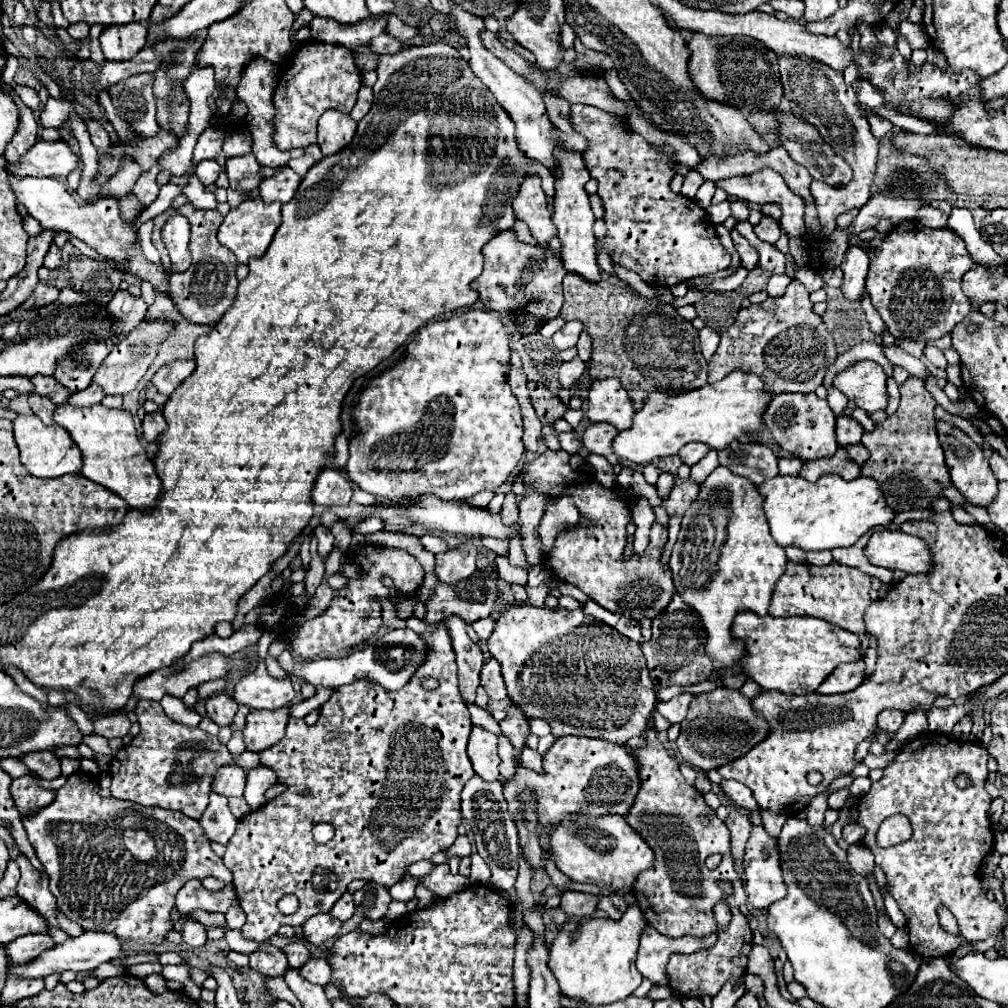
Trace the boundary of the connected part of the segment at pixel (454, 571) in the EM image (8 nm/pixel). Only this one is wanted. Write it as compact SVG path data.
M465 542L445 554L435 556L435 574L443 584L457 584L475 572L475 544Z

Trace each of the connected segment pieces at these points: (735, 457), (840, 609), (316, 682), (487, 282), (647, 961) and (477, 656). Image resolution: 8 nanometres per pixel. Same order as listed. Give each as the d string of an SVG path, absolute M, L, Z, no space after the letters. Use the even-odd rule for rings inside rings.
M733 440L727 448L717 450L721 466L727 466L733 474L745 476L759 486L763 480L777 476L777 456L761 442L739 442Z
M789 562L783 578L779 578L779 584L775 586L769 614L773 616L811 614L815 618L823 618L839 628L859 634L859 638L863 638L863 652L865 652L869 638L863 624L863 612L867 610L867 604L871 604L869 592L871 592L871 576L859 572L857 568L841 566L837 562L831 562L829 566L823 568Z
M405 628L405 630L391 630L383 638L379 638L377 644L371 644L367 648L361 648L361 650L345 656L345 658L337 658L337 660L333 660L333 658L327 658L327 660L319 658L319 660L311 660L311 662L303 662L301 664L299 660L295 660L291 656L291 652L285 650L285 652L279 654L277 662L279 662L279 666L285 672L293 672L295 676L303 678L305 682L309 682L313 686L339 688L343 684L353 684L355 680L361 680L363 678L363 680L369 680L369 682L375 682L375 684L383 686L385 690L401 690L413 678L415 668L419 668L425 662L427 652L429 652L429 648L427 648L427 642L421 638L421 634ZM397 646L403 646L407 650L413 650L413 658L409 662L405 662L403 658L395 658L393 648L397 648Z
M503 230L483 246L483 256L485 268L473 282L473 288L479 292L485 308L505 312L515 322L523 320L525 314L537 316L541 322L549 322L559 316L563 304L561 280L565 276L565 268L557 262L557 254L551 252L551 248L523 244L515 238L513 230Z
M647 926L641 944L639 944L639 954L637 954L637 970L649 978L653 984L667 984L667 974L665 966L669 962L669 956L673 952L695 952L705 946L713 946L717 940L715 934L711 934L705 940L695 940L695 938L683 938L683 940L673 940L655 928Z
M447 616L441 620L445 628L449 630L451 644L457 656L457 666L459 666L459 690L461 696L467 704L475 702L475 690L479 686L479 674L481 666L485 662L485 656L479 648L479 644L471 642L467 636L467 622L461 620L459 616Z

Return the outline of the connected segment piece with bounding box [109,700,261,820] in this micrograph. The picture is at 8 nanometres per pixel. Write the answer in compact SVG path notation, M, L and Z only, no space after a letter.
M139 700L135 706L135 716L141 732L133 742L113 754L109 774L111 774L111 794L121 800L131 800L141 806L161 806L169 810L181 810L185 816L199 818L209 804L209 794L213 792L213 780L219 768L237 766L243 772L251 772L261 766L259 754L249 750L241 754L231 754L225 744L203 732L201 728L189 728L169 720L159 702Z

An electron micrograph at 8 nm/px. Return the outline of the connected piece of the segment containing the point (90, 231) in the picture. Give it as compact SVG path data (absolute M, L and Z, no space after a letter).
M7 174L11 190L17 198L19 204L23 204L27 208L27 214L37 218L41 222L41 226L45 228L53 228L53 230L65 230L69 234L73 234L75 238L83 240L87 246L95 248L101 256L111 258L111 260L119 260L127 264L123 266L123 270L139 276L141 280L149 280L153 284L153 288L157 292L167 294L167 276L169 272L163 270L161 266L153 266L141 250L135 252L127 252L129 244L135 240L135 228L131 224L123 224L121 216L119 216L119 204L115 198L107 196L107 198L99 198L97 202L89 202L85 206L79 208L79 204L69 196L69 192L65 190L65 184L57 178L35 178L35 176L15 176L15 174Z

